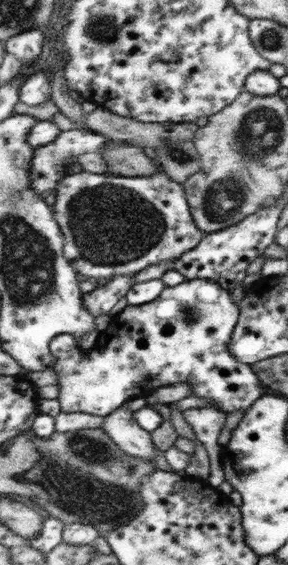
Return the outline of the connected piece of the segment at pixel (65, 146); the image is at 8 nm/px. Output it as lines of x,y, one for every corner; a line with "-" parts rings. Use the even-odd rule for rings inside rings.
76,128
61,131
52,143
34,148
32,168
29,171
31,189
42,199
48,191
55,193
59,179
66,173
64,166
81,153
98,151
105,140
110,139
86,128

